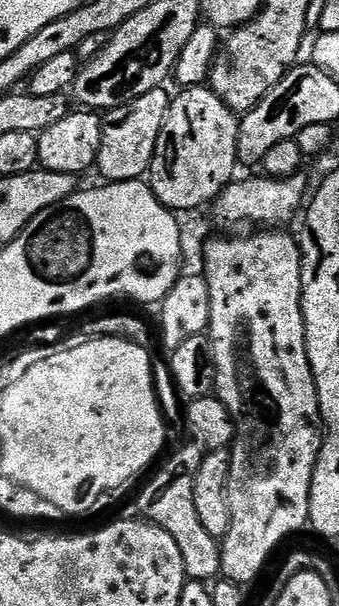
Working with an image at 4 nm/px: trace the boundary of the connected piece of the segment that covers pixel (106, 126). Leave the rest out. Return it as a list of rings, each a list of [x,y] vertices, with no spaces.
[[[161,87],[146,91],[146,95],[138,95],[138,99],[122,107],[107,110],[100,126],[100,150],[95,164],[105,182],[139,181],[151,170],[158,135],[162,131],[162,123],[170,104],[170,93],[166,90],[167,88]]]

